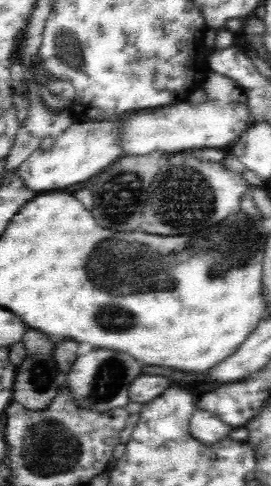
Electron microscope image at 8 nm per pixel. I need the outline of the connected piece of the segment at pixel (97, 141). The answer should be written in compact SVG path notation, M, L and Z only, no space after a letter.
M102 120L100 122L76 122L62 132L60 138L54 140L50 150L36 149L17 168L17 176L21 178L25 188L35 193L62 190L66 186L86 182L98 170L111 166L121 156L120 149L121 121Z

